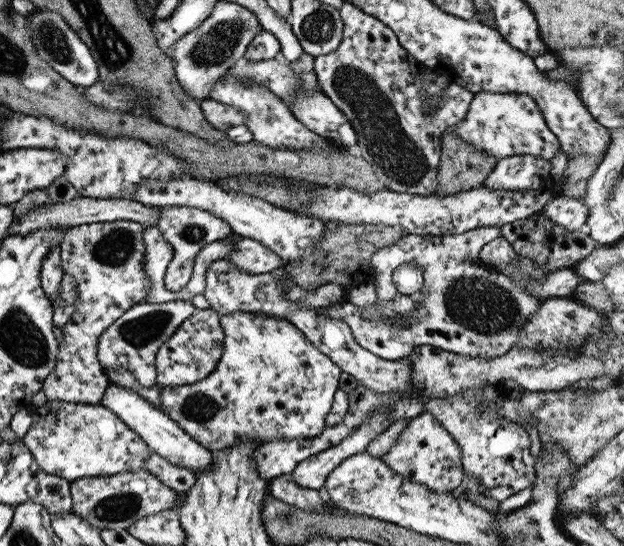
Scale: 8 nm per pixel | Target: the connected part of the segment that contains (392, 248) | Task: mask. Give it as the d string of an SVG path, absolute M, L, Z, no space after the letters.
M478 227L459 235L420 236L408 234L404 235L400 241L396 241L395 244L386 244L386 247L378 249L372 255L371 267L376 275L374 277L376 280L374 283L375 293L381 301L389 302L399 294L394 284L394 268L402 264L414 263L423 272L423 291L419 307L414 313L411 313L411 317L407 317L407 320L400 316L381 317L381 313L378 313L376 309L372 309L372 318L370 319L370 311L367 309L364 311L364 307L354 305L350 301L326 305L320 308L320 311L332 316L332 319L346 322L354 334L354 340L360 347L389 361L406 358L412 354L414 348L424 345L468 358L496 358L505 355L516 346L519 329L527 324L528 318L533 313L536 313L541 299L531 295L520 286L514 286L514 282L509 277L482 263L480 249L500 235L501 229L498 227Z

